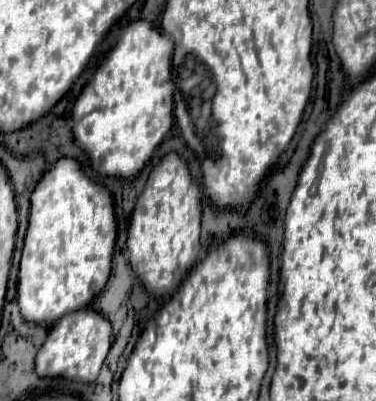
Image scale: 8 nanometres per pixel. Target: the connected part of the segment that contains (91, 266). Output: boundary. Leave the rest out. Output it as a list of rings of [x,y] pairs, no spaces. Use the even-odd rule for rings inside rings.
[[[58,159],[40,179],[32,193],[30,223],[24,239],[20,273],[18,273],[18,305],[26,321],[38,325],[52,325],[66,313],[84,309],[106,285],[112,269],[112,251],[116,243],[114,207],[108,189],[94,185],[80,171],[74,159]]]

